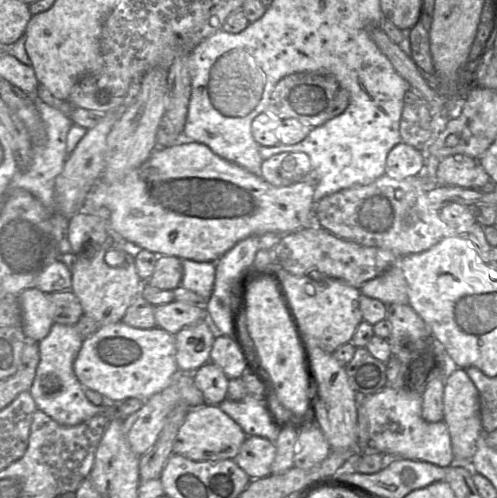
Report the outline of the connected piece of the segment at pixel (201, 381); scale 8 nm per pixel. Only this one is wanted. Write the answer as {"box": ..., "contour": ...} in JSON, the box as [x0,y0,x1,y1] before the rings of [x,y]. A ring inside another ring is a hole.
{"box":[193,361,229,405],"contour":[[[212,361],[207,362],[193,373],[196,386],[204,395],[206,404],[219,405],[227,398],[229,378]]]}

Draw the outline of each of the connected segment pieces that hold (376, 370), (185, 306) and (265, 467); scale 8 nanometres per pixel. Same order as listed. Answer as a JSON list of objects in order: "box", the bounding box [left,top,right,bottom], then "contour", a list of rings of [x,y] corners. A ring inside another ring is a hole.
[{"box":[345,347,386,395],"contour":[[[357,347],[345,370],[356,392],[371,395],[386,385],[386,364],[376,359],[366,347]]]},{"box":[154,301,208,335],"contour":[[[173,301],[168,304],[154,307],[154,316],[157,327],[175,335],[184,327],[208,319],[203,305]]]},{"box":[234,436,275,479],"contour":[[[247,436],[234,461],[251,479],[258,479],[271,474],[275,456],[275,442],[260,436]]]}]

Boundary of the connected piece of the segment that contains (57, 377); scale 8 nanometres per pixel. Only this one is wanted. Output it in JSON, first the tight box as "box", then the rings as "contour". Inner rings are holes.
{"box":[30,323,119,426],"contour":[[[54,323],[49,334],[38,342],[40,360],[30,388],[37,409],[45,412],[63,426],[75,426],[97,414],[119,415],[117,404],[105,400],[102,405],[92,404],[85,396],[85,388],[75,375],[73,364],[81,349],[83,339],[75,326]]]}

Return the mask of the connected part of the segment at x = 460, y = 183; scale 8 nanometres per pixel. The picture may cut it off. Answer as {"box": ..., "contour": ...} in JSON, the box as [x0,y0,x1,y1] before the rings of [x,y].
{"box":[436,156,478,189],"contour":[[[451,156],[436,168],[436,183],[440,186],[470,189],[478,161],[466,156]]]}

